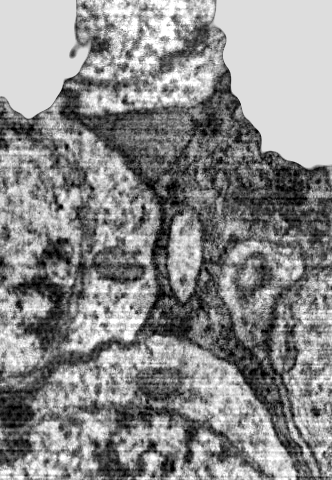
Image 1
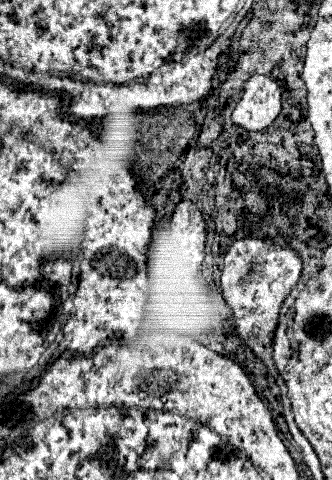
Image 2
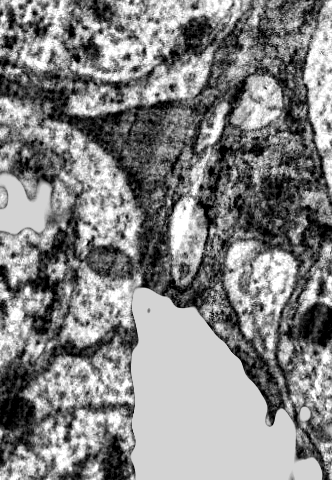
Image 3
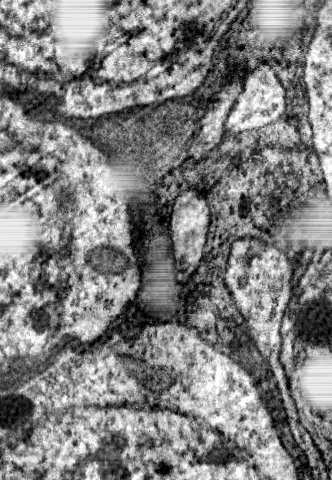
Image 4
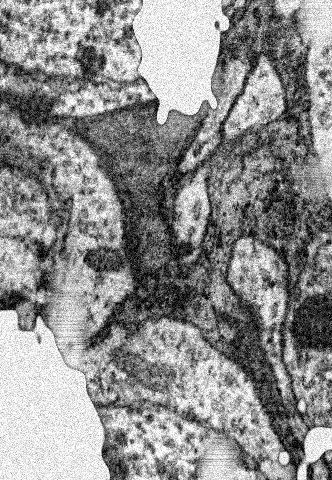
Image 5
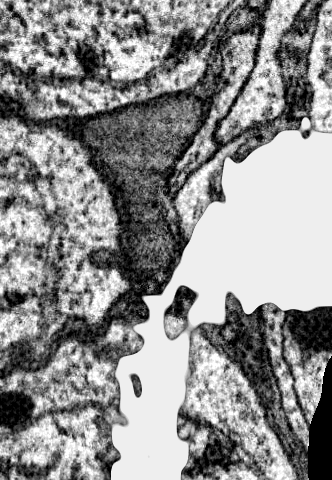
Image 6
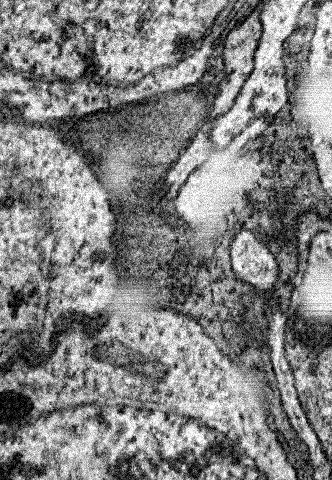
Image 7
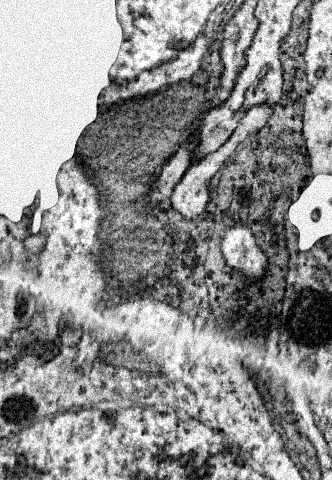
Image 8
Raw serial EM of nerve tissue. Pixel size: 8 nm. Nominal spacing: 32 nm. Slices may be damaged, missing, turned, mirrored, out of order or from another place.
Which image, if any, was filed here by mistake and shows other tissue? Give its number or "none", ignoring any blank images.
none

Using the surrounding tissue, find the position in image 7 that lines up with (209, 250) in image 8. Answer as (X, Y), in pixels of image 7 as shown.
(215, 252)

